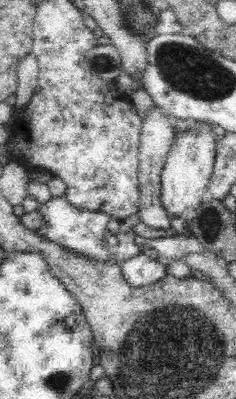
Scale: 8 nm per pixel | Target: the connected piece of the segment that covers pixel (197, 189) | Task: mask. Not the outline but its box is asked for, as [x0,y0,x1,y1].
[160,122,219,217]

